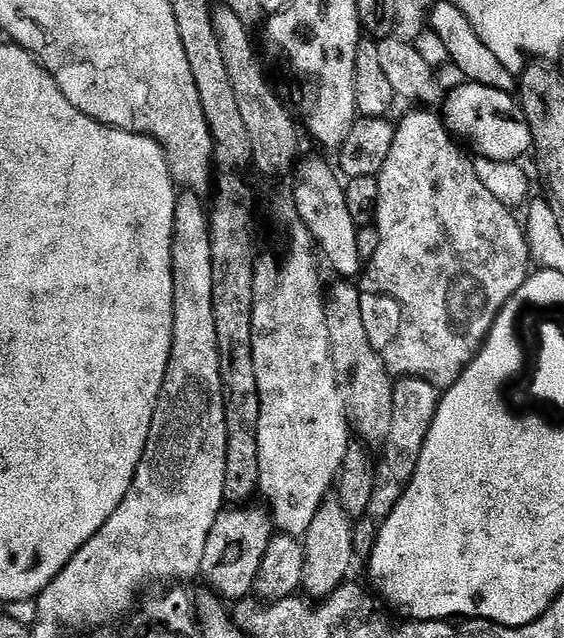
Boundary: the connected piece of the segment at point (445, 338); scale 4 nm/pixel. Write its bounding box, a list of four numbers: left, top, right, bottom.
[364,318,480,388]

